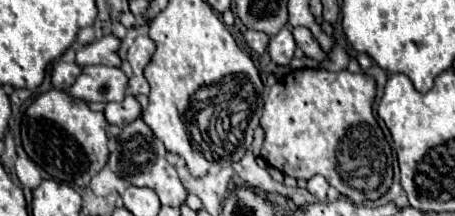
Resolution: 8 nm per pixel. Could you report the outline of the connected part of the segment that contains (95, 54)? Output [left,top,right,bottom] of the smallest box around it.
[75,34,121,68]

